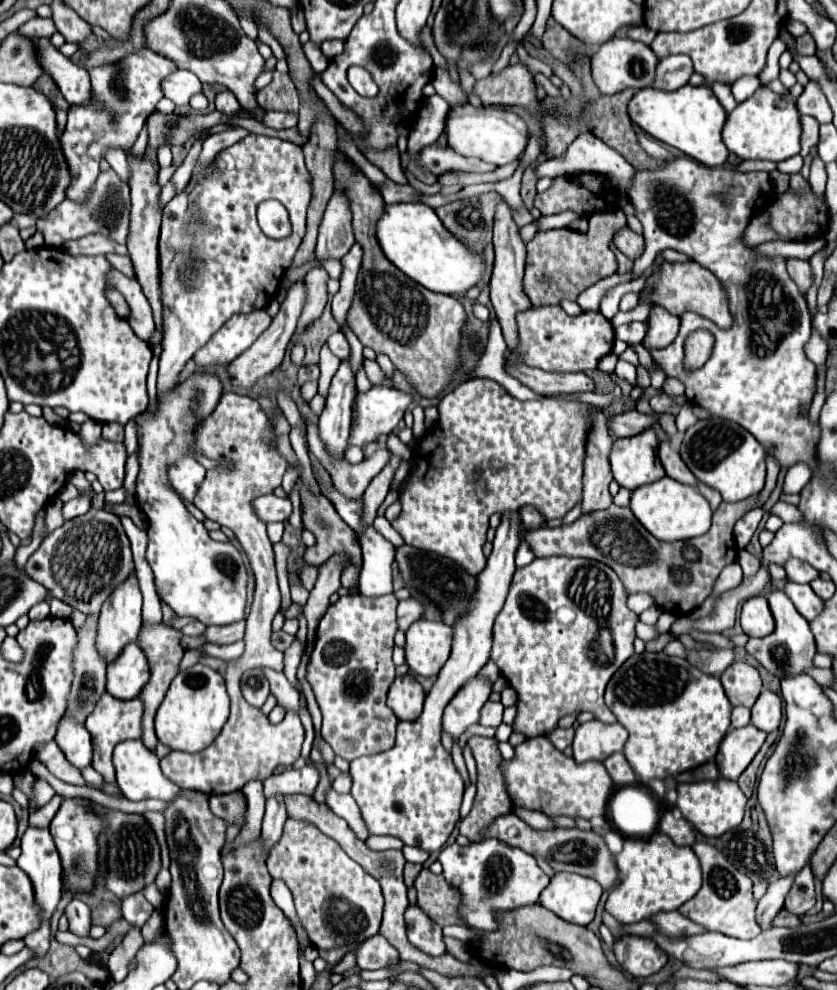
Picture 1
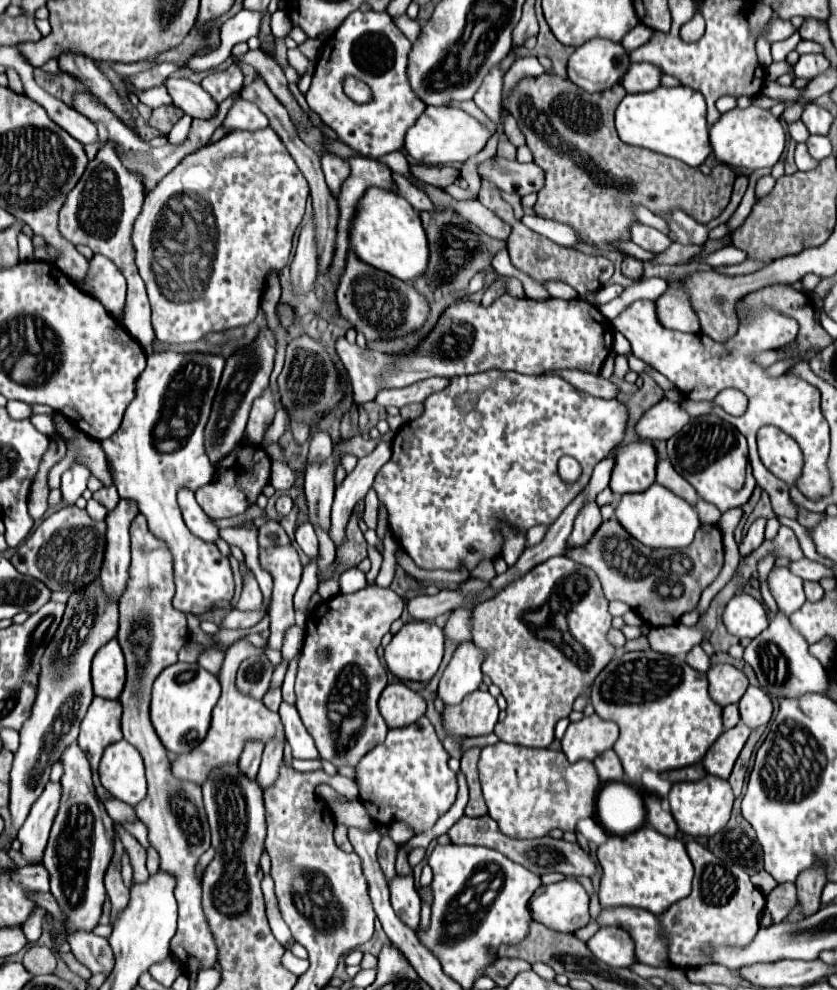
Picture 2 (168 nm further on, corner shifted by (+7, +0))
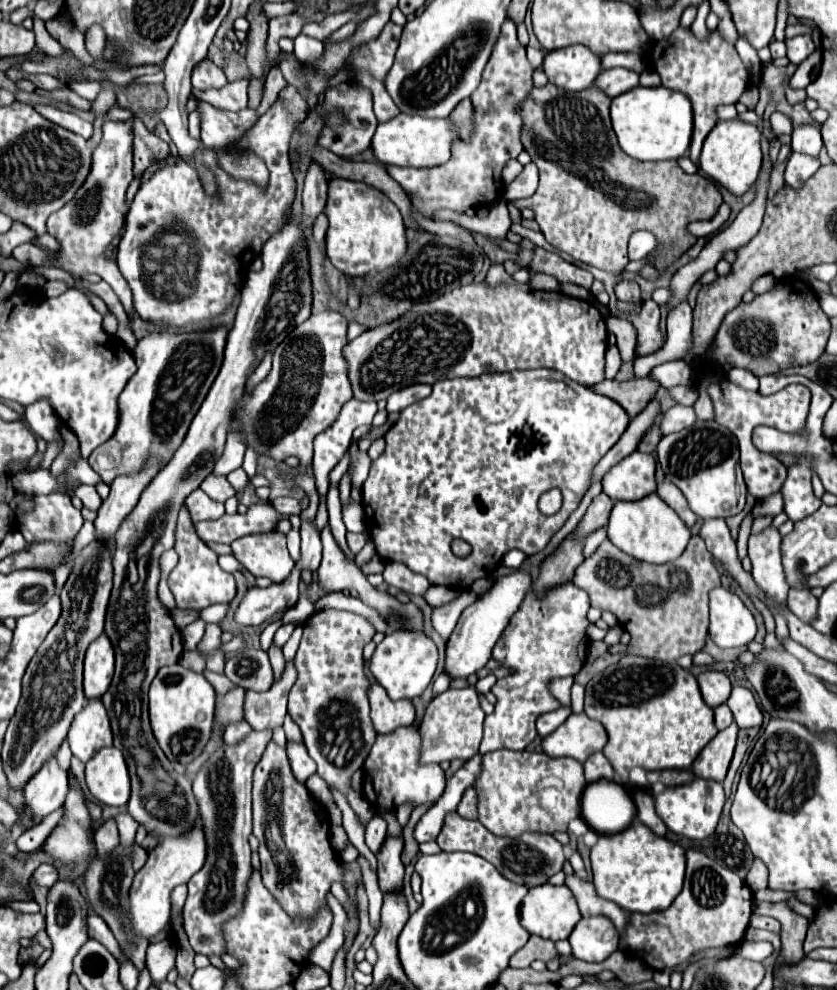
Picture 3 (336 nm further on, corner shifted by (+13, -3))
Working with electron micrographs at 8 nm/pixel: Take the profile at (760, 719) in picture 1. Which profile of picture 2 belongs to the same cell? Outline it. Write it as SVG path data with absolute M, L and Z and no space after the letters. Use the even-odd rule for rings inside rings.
M749 687L739 701L739 713L741 713L741 721L749 729L767 725L771 719L771 713L773 713L769 695L759 687Z

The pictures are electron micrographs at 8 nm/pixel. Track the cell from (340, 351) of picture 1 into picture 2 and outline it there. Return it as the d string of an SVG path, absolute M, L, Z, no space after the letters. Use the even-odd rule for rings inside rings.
M501 295L495 299L489 307L477 305L469 299L459 299L453 305L445 309L445 313L439 317L435 327L427 333L427 337L417 345L417 349L401 355L389 355L375 349L361 349L357 343L347 343L345 337L337 339L337 355L349 375L351 389L353 389L353 403L363 405L375 399L375 395L381 389L391 387L407 387L411 383L417 383L421 379L429 377L455 377L455 375L471 375L481 373L489 369L503 369L503 371L517 371L525 375L541 375L545 371L559 371L559 369L579 369L593 375L599 375L603 361L611 353L613 347L613 325L609 323L603 313L583 301L583 299L515 299L511 295Z

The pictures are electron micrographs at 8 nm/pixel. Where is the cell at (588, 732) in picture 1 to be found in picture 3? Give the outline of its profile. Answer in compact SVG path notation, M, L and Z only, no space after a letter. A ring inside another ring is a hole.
M571 714L553 734L543 738L543 752L551 758L571 756L585 762L591 754L603 750L607 732L601 722L589 720L587 714Z

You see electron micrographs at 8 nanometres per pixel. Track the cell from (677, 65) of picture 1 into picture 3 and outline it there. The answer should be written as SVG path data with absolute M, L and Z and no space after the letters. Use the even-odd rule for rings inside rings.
M611 68L611 70L603 70L597 76L597 88L601 88L605 94L609 94L611 98L625 94L633 88L639 86L639 74L627 68Z

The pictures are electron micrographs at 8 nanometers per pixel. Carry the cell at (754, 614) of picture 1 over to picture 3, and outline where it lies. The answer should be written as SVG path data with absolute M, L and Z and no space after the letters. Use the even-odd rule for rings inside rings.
M725 588L709 594L709 636L719 648L741 648L757 634L757 624L751 610L741 598Z

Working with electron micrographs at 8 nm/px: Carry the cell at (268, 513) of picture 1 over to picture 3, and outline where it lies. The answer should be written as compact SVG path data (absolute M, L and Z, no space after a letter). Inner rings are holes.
M275 498L275 500L271 500L271 504L279 514L285 514L285 516L301 512L301 504L295 498Z

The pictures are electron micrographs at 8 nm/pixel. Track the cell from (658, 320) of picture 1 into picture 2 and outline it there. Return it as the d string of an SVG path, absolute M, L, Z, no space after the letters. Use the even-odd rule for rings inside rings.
M671 285L655 305L663 327L683 333L699 333L699 319L695 311L691 311L691 299L687 299L687 291L683 291L683 287Z

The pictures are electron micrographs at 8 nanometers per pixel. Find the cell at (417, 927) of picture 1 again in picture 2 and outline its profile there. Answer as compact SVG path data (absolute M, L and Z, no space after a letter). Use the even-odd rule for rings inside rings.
M397 875L393 881L389 881L389 893L391 893L391 905L399 915L399 919L411 929L417 929L421 897L413 887L413 875Z

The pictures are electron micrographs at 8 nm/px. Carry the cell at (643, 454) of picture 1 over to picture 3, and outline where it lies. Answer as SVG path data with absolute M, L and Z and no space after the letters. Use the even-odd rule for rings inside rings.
M635 450L609 470L603 492L611 500L639 500L655 492L655 458Z

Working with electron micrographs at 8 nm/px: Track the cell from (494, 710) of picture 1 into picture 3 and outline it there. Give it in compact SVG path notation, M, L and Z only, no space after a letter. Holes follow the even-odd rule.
M449 688L447 692L439 694L427 706L425 718L419 726L421 730L421 762L443 762L453 758L471 758L477 754L481 738L483 738L483 722L485 712L479 704L479 694L475 688Z

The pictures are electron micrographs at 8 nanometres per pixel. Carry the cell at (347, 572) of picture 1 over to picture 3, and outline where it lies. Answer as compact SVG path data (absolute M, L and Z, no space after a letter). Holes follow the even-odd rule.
M375 554L373 558L361 567L364 575L382 573L385 568L386 562L378 555Z

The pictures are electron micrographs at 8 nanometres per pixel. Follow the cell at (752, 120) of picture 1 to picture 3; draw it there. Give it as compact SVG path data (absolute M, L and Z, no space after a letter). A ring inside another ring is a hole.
M735 118L735 120L717 122L715 128L709 132L709 136L703 142L699 168L711 180L725 186L735 196L741 196L757 180L759 170L761 170L761 158L763 158L763 154L761 154L761 130L755 124L749 124L749 122Z

